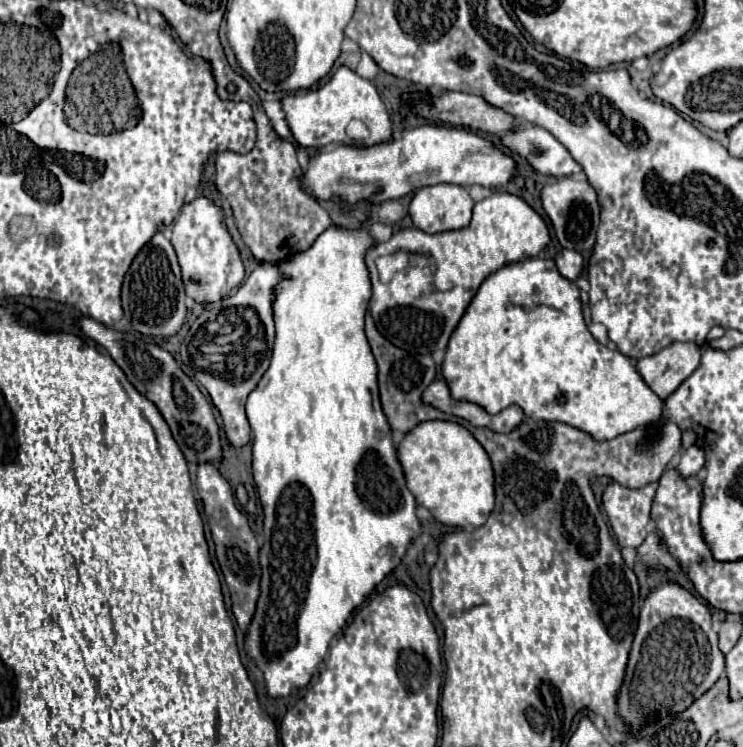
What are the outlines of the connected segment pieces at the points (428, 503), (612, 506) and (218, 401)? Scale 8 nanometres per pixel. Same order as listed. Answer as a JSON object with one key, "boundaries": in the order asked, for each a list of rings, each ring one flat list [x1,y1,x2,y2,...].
{"boundaries":[[[425,421,405,435,397,451,405,471,407,485,411,485,409,489,415,501,427,507,437,521,441,521,443,525,453,525,453,527,481,527,487,521,489,513,495,507,493,465,483,445,463,425,453,421]],[[617,483,605,489,603,507,621,547,639,547,645,541,655,493,657,487,629,489]],[[261,263,235,293,223,297,221,303,207,305,181,343,183,365,191,369,195,381,209,391,211,401,223,419,225,435,233,447,243,447,251,439,245,401,257,387,257,381,265,375,265,369,269,369,273,355,273,293,277,281,281,281,277,263]]]}

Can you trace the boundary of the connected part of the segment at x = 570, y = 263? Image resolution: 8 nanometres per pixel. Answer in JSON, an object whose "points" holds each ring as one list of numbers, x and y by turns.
{"points":[[563,249,557,257,555,257,555,263,557,263,557,269,559,273,569,279,569,281,575,281,581,271,583,271,583,257,573,251,573,249]]}

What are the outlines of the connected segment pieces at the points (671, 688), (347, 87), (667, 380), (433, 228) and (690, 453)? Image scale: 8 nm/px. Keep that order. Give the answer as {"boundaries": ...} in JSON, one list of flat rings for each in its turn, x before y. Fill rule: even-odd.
{"boundaries":[[[675,581,653,587,639,613,627,675,619,691,619,715,633,731,655,711,685,711,723,673,725,655,717,647,709,607]],[[339,67,337,73,331,77,331,81,327,81,325,85,321,85,317,89,285,97,281,101,281,107,287,115,295,141,303,147,319,149,319,147,335,145,335,143,372,146,393,139,391,117,389,117,387,105,379,97,377,87,371,81,361,79,355,71,351,71,347,67],[350,122,367,125,370,135,361,143,353,141,346,133]],[[673,343,663,351,637,361,637,371,643,381,661,397,669,397,697,367,699,367,697,343]],[[439,183,419,189,409,205,409,213,421,231,441,233,469,225,473,205,475,201,465,187]],[[693,445,681,455,681,461,677,463,675,469,679,471,681,477,693,477,703,469,703,465,705,465,705,453,703,453,703,449]]]}

